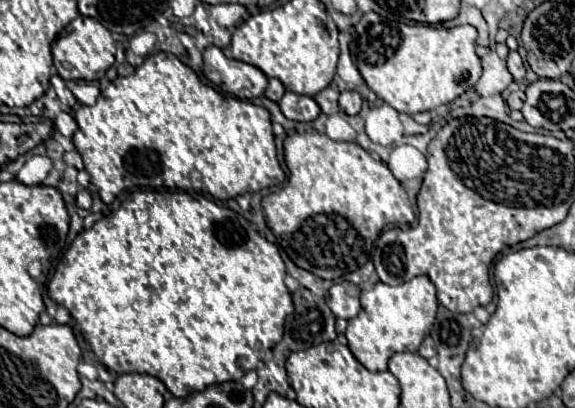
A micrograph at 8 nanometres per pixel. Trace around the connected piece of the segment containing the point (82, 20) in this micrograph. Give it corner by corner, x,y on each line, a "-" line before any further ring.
78,17
66,29
60,31
52,43
52,57
58,75
66,81
98,81
114,65
114,39
110,31
92,17

